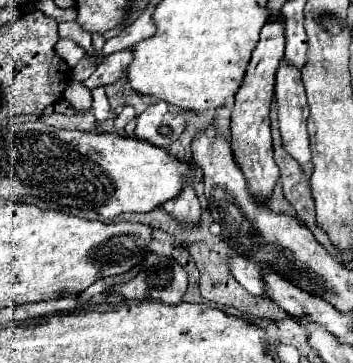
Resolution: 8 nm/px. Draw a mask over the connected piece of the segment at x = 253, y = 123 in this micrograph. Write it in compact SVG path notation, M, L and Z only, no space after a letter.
M269 21L261 29L261 39L253 51L251 63L247 67L247 75L235 95L235 107L231 115L231 149L233 149L235 161L239 167L243 167L251 193L255 193L255 197L263 201L269 199L273 185L279 179L279 171L277 171L277 163L273 159L273 147L271 147L269 105L273 99L275 71L279 67L279 61L283 59L283 49L285 49L283 31L285 31L285 25L279 21Z

